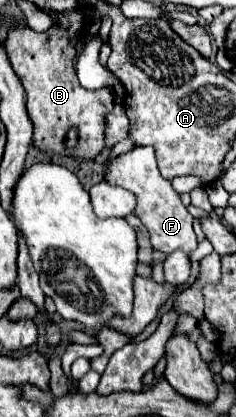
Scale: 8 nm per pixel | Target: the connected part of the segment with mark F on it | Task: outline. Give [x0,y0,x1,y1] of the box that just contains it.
[106,147,198,253]

